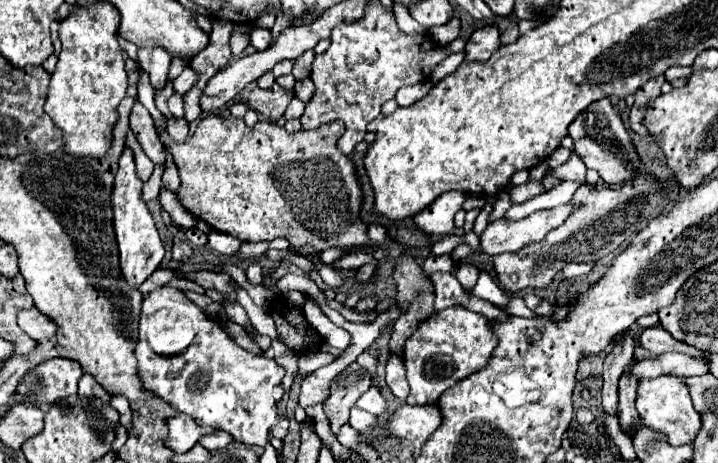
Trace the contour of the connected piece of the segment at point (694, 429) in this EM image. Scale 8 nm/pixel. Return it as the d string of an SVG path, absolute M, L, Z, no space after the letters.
M657 376L655 380L639 380L635 408L645 426L667 434L667 440L671 446L693 442L701 428L701 416L693 408L687 384L683 378L677 378L677 376Z

